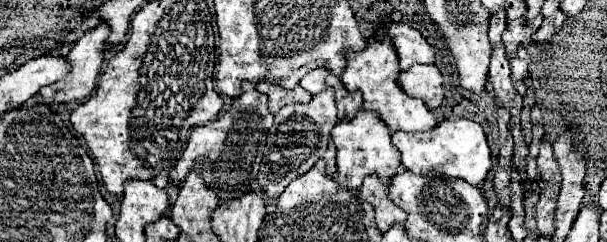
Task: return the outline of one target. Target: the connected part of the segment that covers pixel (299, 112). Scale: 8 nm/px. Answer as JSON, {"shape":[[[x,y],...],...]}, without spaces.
{"shape":[[[325,89],[321,93],[317,93],[311,103],[307,105],[287,105],[283,107],[277,115],[275,115],[275,123],[273,129],[269,129],[269,145],[265,149],[265,161],[261,161],[261,173],[257,175],[257,183],[261,187],[263,193],[267,193],[267,197],[275,199],[279,197],[285,187],[297,179],[299,175],[305,175],[319,159],[323,159],[327,163],[327,175],[333,177],[335,175],[335,145],[331,141],[331,129],[337,125],[337,107],[335,107],[335,97],[333,97],[333,89]]]}

